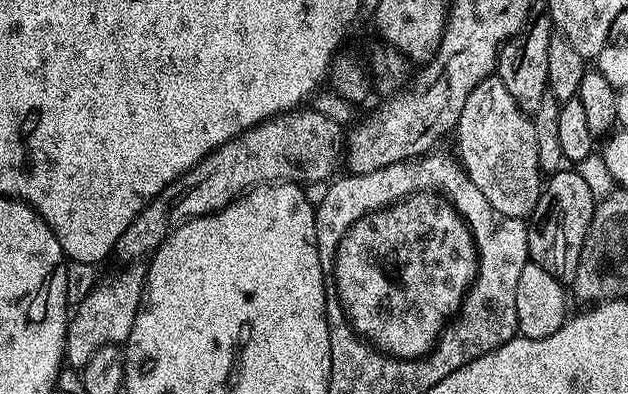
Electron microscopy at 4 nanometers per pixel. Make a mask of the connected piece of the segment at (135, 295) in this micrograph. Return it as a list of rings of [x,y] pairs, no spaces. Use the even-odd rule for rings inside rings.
[[[125,271],[113,280],[103,278],[90,289],[89,295],[76,304],[77,316],[68,320],[65,328],[64,362],[77,369],[84,369],[92,355],[101,346],[107,344],[124,344],[128,339],[137,312],[143,307],[142,276]]]

